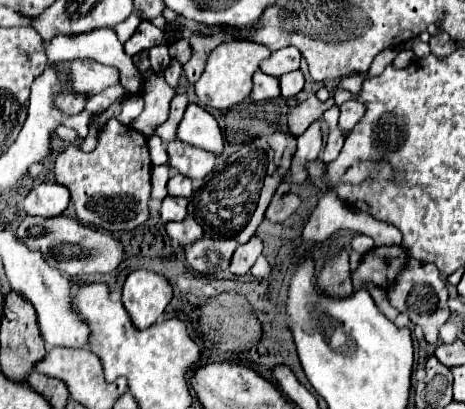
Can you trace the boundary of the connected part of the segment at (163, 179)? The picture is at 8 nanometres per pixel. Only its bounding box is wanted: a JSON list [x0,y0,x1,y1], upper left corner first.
[151,165,169,199]

